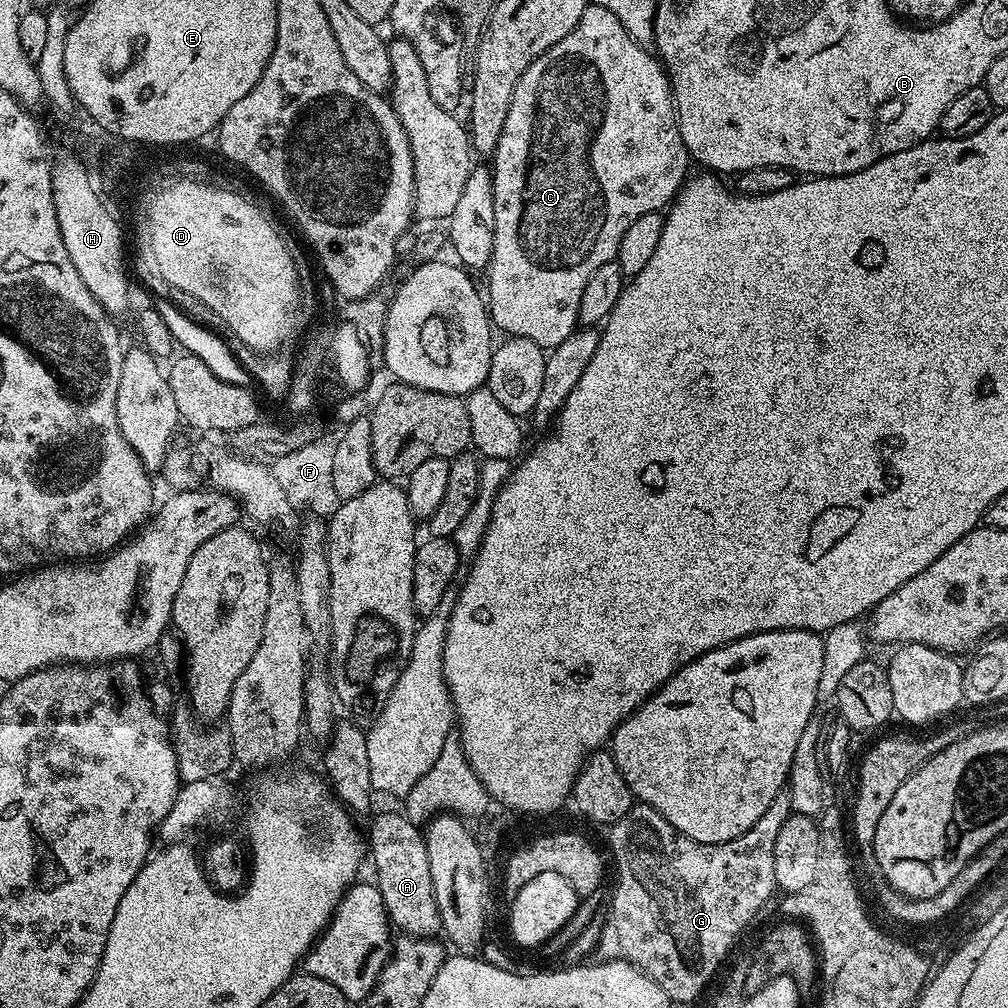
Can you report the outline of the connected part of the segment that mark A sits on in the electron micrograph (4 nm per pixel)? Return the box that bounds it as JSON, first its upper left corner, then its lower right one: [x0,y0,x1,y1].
[368,811,441,938]

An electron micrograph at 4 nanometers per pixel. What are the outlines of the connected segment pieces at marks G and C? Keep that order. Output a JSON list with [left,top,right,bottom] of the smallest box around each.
[[610,794,793,1001],[486,3,690,350]]

